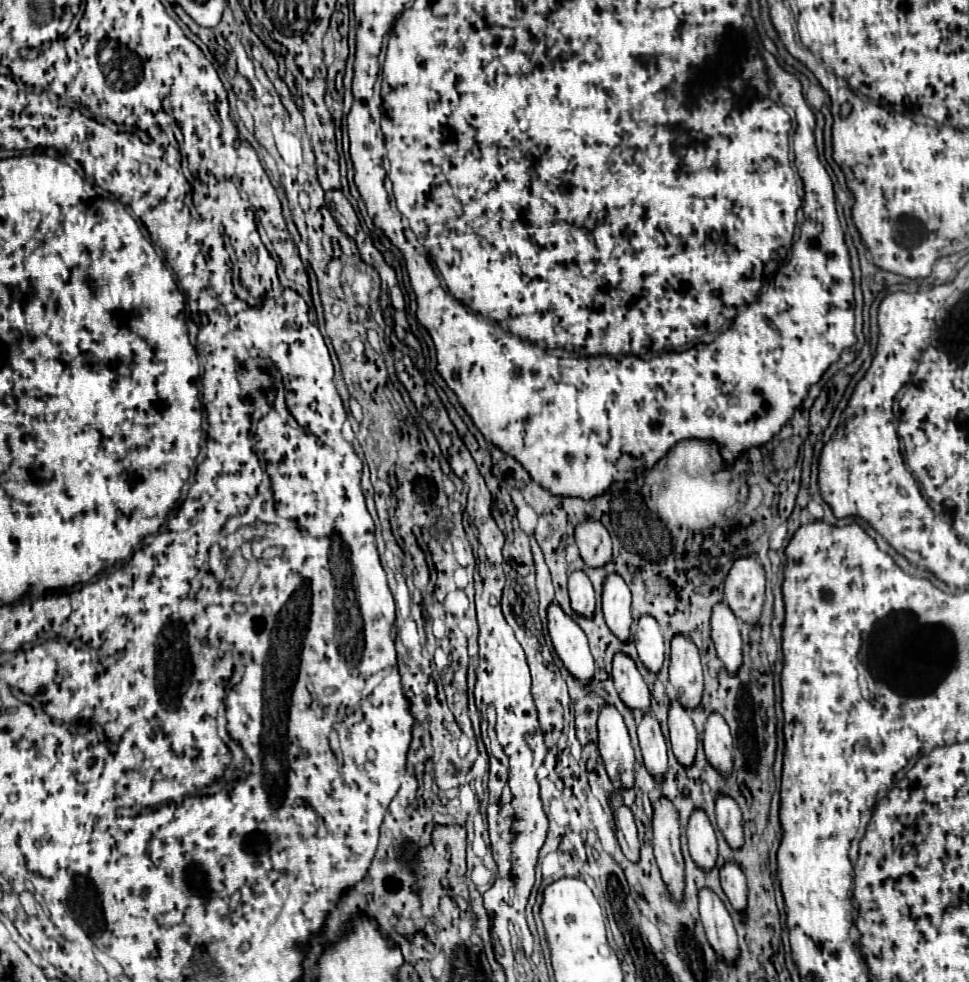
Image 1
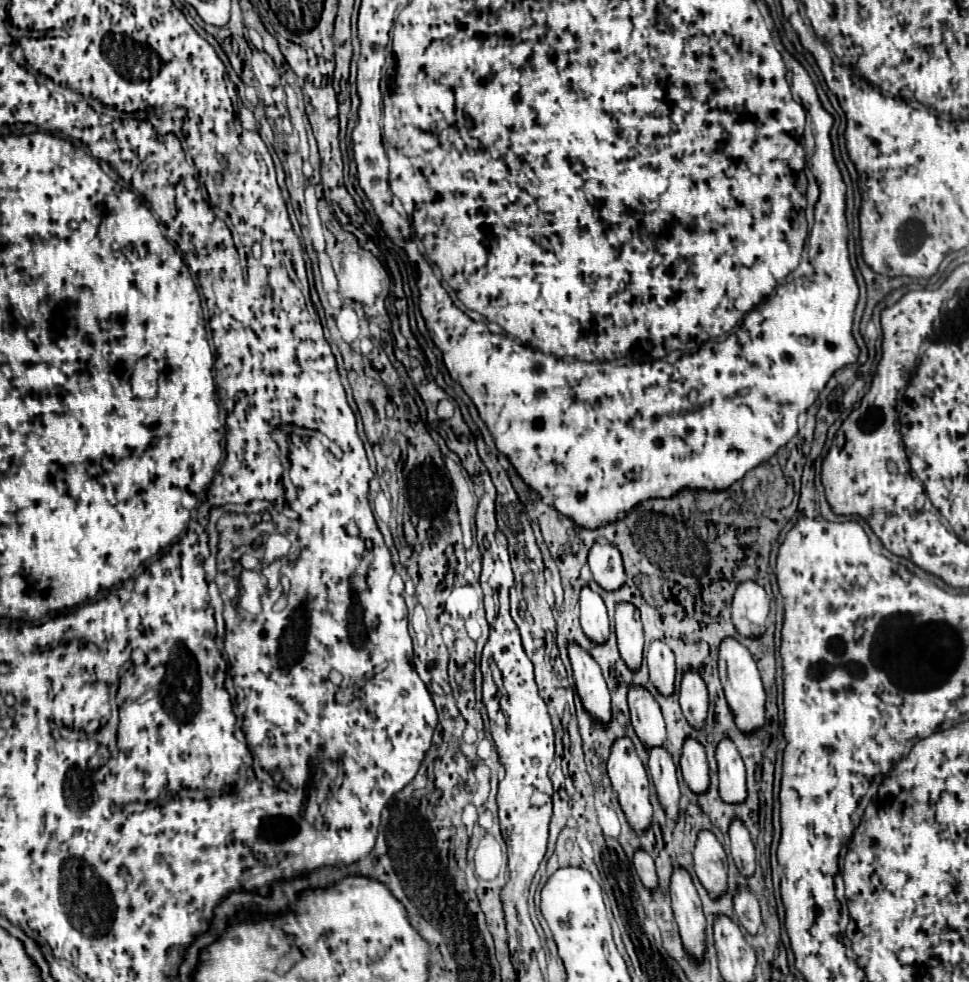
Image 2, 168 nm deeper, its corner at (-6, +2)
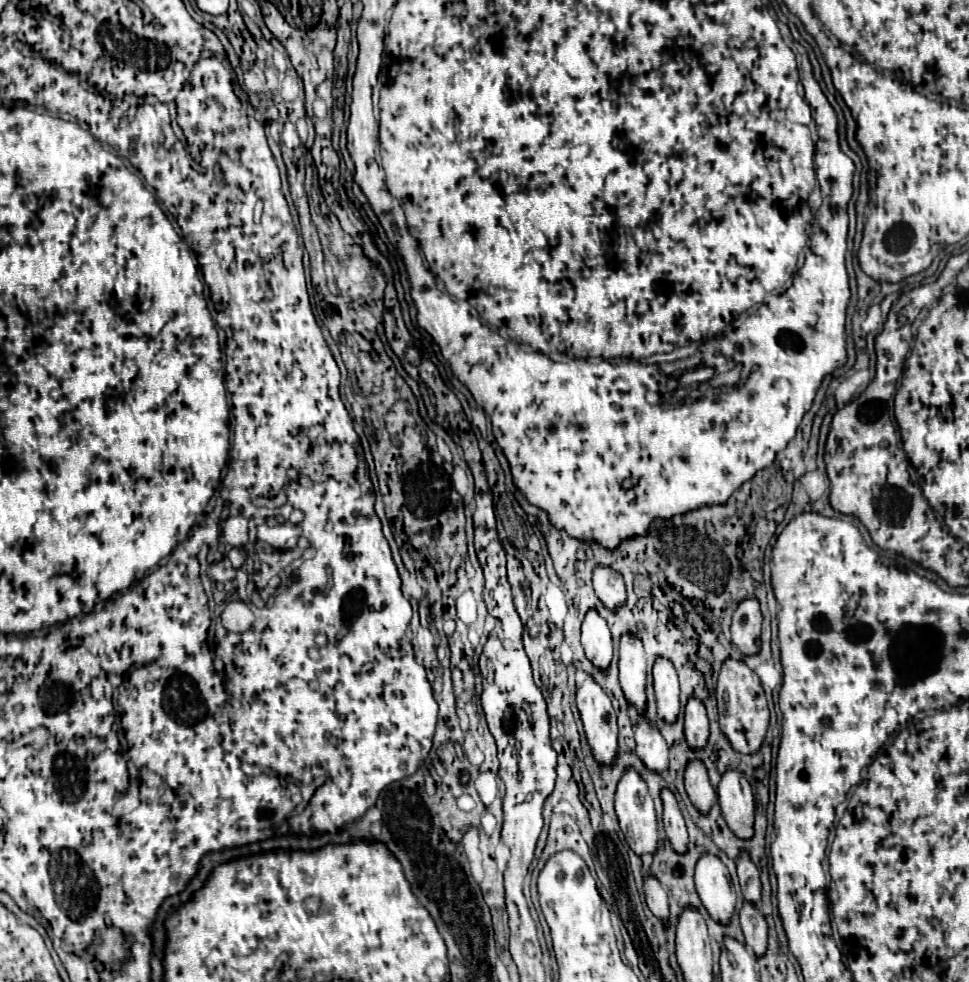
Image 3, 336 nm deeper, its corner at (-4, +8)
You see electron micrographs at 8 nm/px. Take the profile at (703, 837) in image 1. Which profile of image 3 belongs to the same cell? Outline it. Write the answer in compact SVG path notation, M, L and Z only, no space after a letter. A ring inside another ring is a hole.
M704 853L696 863L694 881L700 901L708 909L712 919L720 923L728 923L734 913L736 895L730 887L726 865L716 855Z

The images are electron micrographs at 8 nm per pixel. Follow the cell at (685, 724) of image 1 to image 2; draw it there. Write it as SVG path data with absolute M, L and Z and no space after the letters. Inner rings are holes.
M686 739L684 749L682 749L682 759L680 759L680 769L686 785L694 793L706 793L710 787L710 775L708 775L708 761L704 747L694 741Z

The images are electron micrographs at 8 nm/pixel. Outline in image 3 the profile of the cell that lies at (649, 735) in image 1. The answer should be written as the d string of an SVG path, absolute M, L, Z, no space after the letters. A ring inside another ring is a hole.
M664 787L660 791L660 799L662 799L662 805L664 805L664 829L666 829L666 835L672 843L672 847L678 851L678 853L684 853L686 851L686 843L688 843L688 833L686 833L686 823L684 823L684 817L680 813L680 807L678 807L678 801L674 797L674 793Z

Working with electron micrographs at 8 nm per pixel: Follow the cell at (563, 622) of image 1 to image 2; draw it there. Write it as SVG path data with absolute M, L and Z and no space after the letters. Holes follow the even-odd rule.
M574 643L568 651L574 669L576 691L586 713L590 715L590 719L598 719L598 723L610 723L610 693L598 663L590 657L590 653Z

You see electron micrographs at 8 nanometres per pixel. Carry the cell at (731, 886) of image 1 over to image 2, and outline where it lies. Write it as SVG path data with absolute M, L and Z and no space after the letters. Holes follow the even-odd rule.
M740 889L738 895L734 897L734 911L738 915L740 925L750 935L756 935L760 931L760 925L762 925L760 905L758 905L758 899L748 889Z

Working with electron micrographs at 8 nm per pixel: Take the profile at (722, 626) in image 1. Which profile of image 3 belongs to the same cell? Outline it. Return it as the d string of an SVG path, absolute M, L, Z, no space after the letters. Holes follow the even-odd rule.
M730 657L722 663L716 693L718 693L718 709L720 709L720 727L724 729L726 737L732 741L732 747L738 753L756 753L764 741L770 719L766 695L758 675L742 659Z

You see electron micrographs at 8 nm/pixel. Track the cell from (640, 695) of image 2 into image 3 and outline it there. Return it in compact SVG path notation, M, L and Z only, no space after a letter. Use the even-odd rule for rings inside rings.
M636 721L634 739L636 753L648 769L656 773L668 769L668 745L652 721Z

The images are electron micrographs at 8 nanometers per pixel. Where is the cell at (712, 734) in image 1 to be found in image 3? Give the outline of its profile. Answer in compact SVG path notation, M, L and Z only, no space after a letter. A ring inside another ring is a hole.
M724 771L718 783L718 799L722 807L722 817L728 823L728 827L742 839L752 837L754 795L750 783L740 771Z

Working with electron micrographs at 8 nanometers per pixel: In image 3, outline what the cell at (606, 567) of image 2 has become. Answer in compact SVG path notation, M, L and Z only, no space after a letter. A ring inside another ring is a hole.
M596 565L592 573L592 581L594 581L596 595L606 607L614 609L626 601L624 577L616 569L606 567L606 565Z

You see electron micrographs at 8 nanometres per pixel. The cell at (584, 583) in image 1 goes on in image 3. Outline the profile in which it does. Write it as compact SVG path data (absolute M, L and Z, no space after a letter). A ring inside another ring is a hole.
M588 609L582 621L582 647L596 667L608 669L612 661L612 637L606 619L596 609Z

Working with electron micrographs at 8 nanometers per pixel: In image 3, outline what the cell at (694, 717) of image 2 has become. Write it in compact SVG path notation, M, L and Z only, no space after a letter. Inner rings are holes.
M690 697L684 711L684 735L692 749L700 749L708 741L708 715L698 697Z

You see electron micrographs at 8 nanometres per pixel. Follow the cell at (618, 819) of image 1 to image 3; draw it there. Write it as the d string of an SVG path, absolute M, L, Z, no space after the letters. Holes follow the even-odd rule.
M646 875L644 877L644 895L646 895L646 903L650 907L650 911L660 917L662 921L668 919L668 899L666 899L666 891L660 885L660 881L654 875Z

